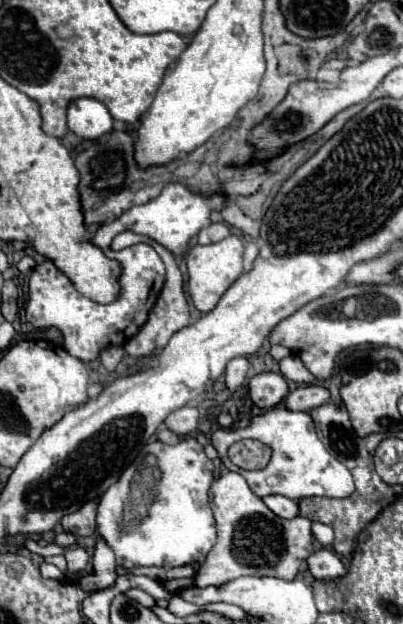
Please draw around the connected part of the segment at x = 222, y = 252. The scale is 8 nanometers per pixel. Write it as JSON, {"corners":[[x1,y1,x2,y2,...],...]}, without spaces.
{"corners":[[227,236,225,240,221,242,215,242,215,244,197,244,189,250,189,256,187,256,187,272,189,272,189,296,195,304,195,308,199,312,209,312,215,308,215,304,219,302,219,298,225,294,225,290,241,276,243,272,243,250,245,250,245,244,241,238,237,236]]}

